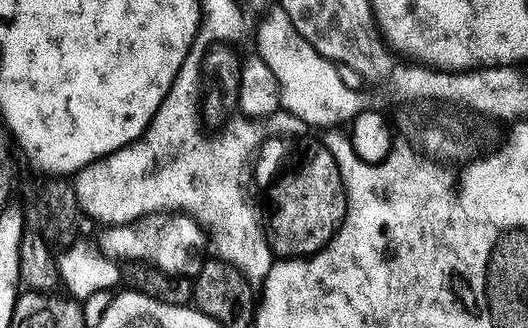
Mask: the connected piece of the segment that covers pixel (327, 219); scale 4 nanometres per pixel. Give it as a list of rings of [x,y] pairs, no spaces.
[[[324,149],[316,153],[297,173],[289,177],[281,176],[271,190],[272,205],[276,210],[272,213],[272,227],[270,223],[271,246],[281,258],[295,259],[298,257],[312,257],[321,253],[326,246],[336,238],[348,218],[348,191],[344,187],[344,177],[336,162],[336,153]]]

